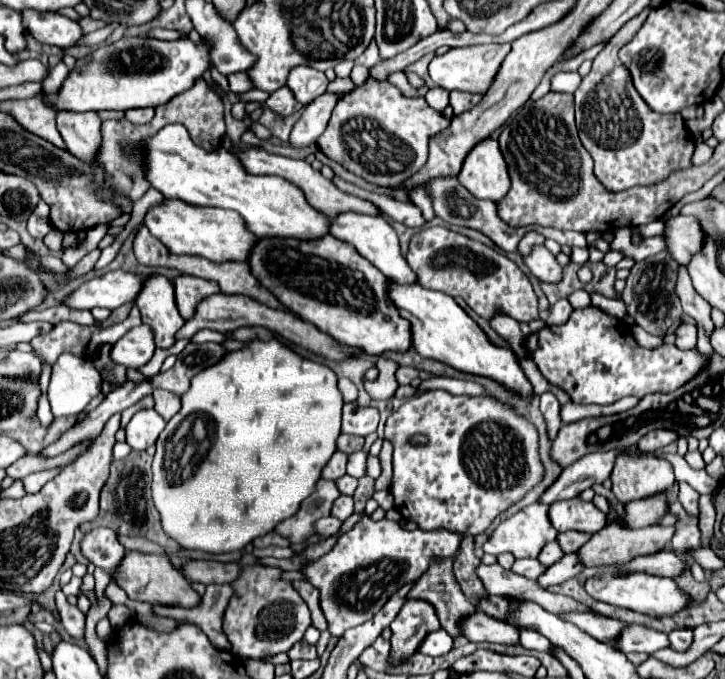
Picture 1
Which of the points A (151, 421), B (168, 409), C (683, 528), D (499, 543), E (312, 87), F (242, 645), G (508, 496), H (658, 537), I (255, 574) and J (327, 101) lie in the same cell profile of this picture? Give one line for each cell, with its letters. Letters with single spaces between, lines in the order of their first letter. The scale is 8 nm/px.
A
B
C
D
E
F I
G
H
J

